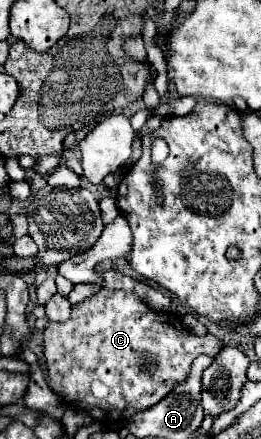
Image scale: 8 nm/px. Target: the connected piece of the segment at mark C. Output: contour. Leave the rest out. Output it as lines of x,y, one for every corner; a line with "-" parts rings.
99,289
91,299
85,299
85,301
81,301
81,303
73,305
73,307
71,307
71,317
69,317
65,323
47,323
47,327
45,327
45,331
43,331
43,353
45,353
45,361
47,361
47,371
49,371
49,385
51,385
51,389
53,389
65,403
71,403
71,405
75,405
75,407
87,411
87,413
89,413
93,419
97,419
97,421
125,421
125,419
129,419
131,415
153,407
155,403
159,403
161,399
165,399
165,397
173,391
175,385
179,385
179,383
185,381
185,377
187,377
189,371
191,371
191,363
195,361
197,355
201,355
201,353
217,355
221,347
223,347
223,345
219,343
219,339
217,339
215,335
197,337
197,335
189,333
189,331
183,327
179,315
167,313
167,311
161,311
161,313
159,313
159,311
153,311
153,309
149,309
135,293
131,293
131,291
111,291
111,289

